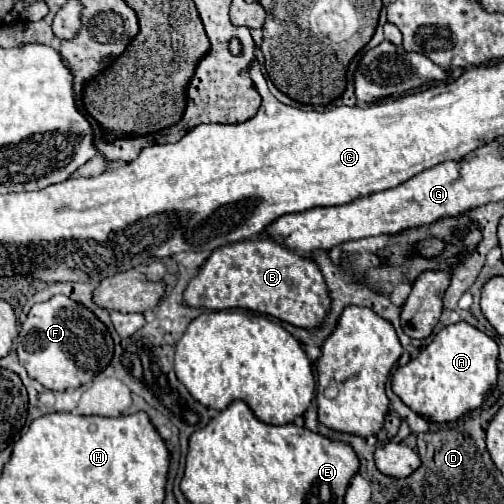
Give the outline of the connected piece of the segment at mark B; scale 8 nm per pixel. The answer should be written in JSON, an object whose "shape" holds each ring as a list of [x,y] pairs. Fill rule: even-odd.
{"shape":[[[268,238],[240,240],[238,244],[214,250],[200,268],[198,276],[190,280],[184,292],[184,302],[188,306],[202,306],[210,310],[246,308],[300,328],[320,326],[330,308],[328,288],[318,266],[312,260],[306,264],[304,256],[290,252]]]}

